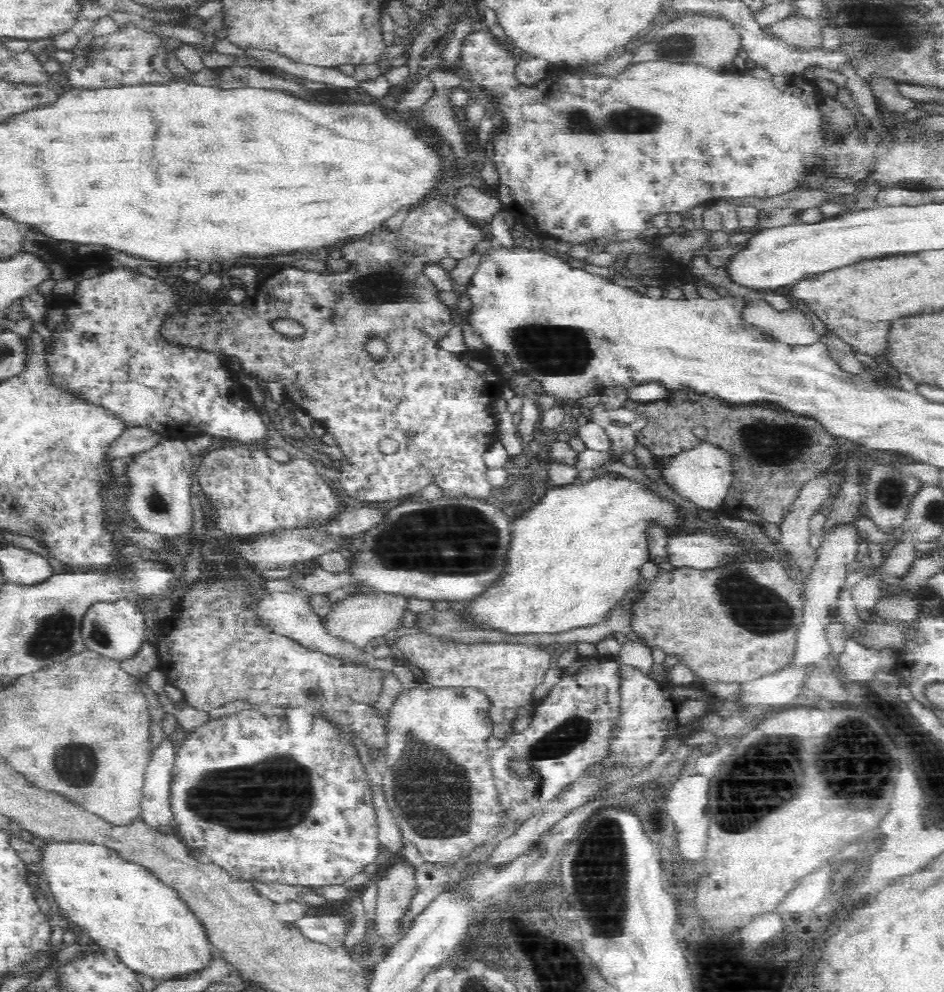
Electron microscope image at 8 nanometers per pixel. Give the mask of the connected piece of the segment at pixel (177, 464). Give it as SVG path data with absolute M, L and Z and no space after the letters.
M162 439L158 446L138 454L127 466L126 473L131 483L127 508L140 528L168 538L190 534L193 527L191 466L192 456L180 439Z

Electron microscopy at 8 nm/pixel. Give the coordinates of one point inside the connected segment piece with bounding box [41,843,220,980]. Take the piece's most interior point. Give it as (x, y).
(121, 905)

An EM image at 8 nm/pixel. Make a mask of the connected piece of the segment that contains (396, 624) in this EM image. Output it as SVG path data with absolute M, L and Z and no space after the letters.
M370 589L358 591L336 604L335 609L325 619L325 627L334 636L350 641L365 650L369 641L386 636L390 630L398 630L403 627L402 620L404 620L404 614L408 612L408 602L411 597L399 592L398 594L373 592Z

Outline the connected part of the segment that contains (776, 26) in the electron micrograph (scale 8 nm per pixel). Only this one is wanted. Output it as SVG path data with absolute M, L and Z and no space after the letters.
M798 14L783 16L778 22L769 24L766 31L786 44L802 48L821 48L823 32L817 20Z

